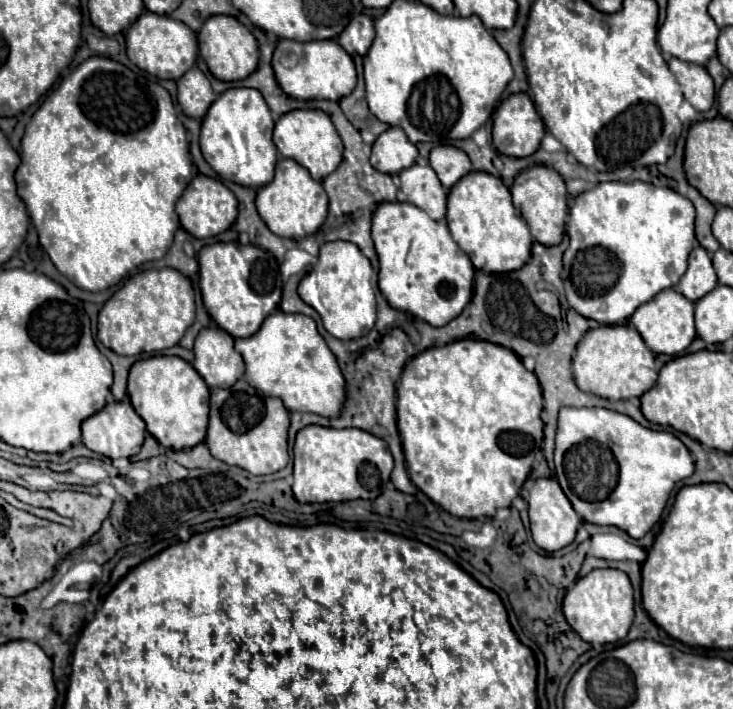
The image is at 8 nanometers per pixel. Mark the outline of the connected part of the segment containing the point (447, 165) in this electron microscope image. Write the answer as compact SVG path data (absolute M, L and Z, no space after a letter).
M439 145L431 149L429 163L445 189L451 189L463 175L471 171L471 161L467 153L453 145Z

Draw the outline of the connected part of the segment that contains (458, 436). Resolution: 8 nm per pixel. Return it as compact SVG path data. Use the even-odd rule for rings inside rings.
M457 339L451 341L443 347L433 347L433 349L425 349L423 353L415 355L403 369L401 381L397 385L397 429L401 435L401 443L403 443L403 453L405 453L405 463L407 463L407 471L411 481L437 505L441 505L445 511L449 511L455 517L493 517L497 509L501 507L509 507L511 501L519 495L519 489L523 485L523 481L527 479L533 459L535 459L535 451L541 447L543 443L543 419L541 419L541 409L543 409L543 395L541 395L541 387L539 381L535 377L535 373L527 371L521 363L521 359L505 347L499 347L495 343L487 343L481 339Z

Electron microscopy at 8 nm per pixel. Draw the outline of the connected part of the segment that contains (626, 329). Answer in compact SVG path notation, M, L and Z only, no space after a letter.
M631 323L603 325L597 329L589 329L579 341L573 357L573 377L581 391L593 393L603 399L619 401L641 397L655 385L655 355L647 349L639 331L635 331Z

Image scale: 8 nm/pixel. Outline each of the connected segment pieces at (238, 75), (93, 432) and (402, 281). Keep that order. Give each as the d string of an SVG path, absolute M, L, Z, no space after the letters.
M213 15L203 23L201 31L197 33L199 41L199 55L205 59L209 71L221 81L239 81L251 75L257 69L259 61L259 47L257 39L241 25L235 17L229 15Z
M113 401L103 407L103 411L97 411L95 415L87 417L83 421L83 445L89 447L91 451L105 455L109 459L115 457L131 457L139 453L143 439L145 439L145 423L143 419L135 413L129 401Z
M387 201L381 203L373 215L373 241L379 255L379 289L389 301L391 307L409 311L415 317L431 323L433 327L441 327L455 319L465 303L471 299L473 291L473 275L475 269L465 253L459 253L459 245L453 241L449 227L443 221L433 221L423 209L411 205L411 203L399 203L399 201Z

